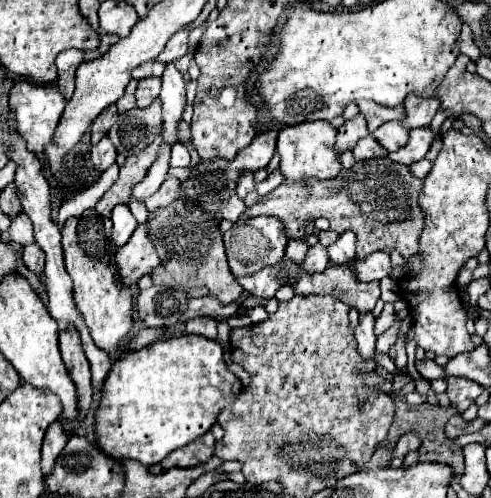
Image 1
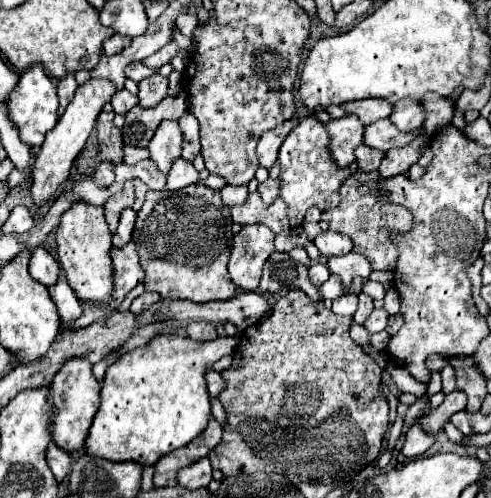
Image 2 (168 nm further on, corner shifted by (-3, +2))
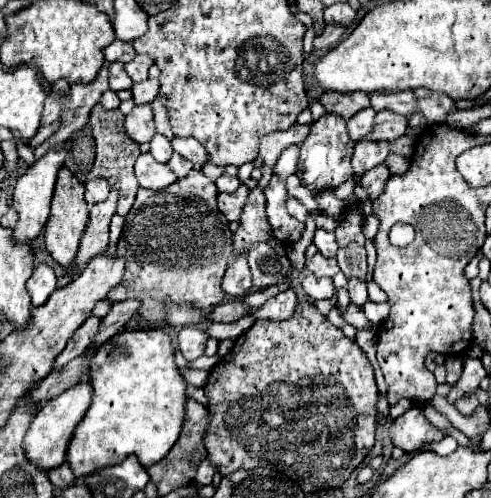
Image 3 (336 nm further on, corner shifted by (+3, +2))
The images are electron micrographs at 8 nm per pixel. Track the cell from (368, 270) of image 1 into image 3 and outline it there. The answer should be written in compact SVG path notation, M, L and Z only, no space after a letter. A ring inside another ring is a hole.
M315 253L315 257L305 261L305 269L313 273L315 277L335 277L339 273L337 259L325 259L321 253Z

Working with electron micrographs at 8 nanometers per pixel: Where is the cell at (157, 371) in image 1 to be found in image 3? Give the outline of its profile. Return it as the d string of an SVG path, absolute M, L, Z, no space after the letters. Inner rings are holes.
M161 329L117 333L93 355L89 377L93 401L73 431L65 457L75 477L117 465L127 455L137 455L145 467L161 461L181 433L187 399L169 335Z

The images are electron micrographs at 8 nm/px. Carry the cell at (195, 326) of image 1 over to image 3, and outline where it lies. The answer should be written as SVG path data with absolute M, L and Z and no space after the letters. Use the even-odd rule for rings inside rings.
M183 327L179 331L179 351L187 361L193 361L205 353L205 341L209 335L197 327Z

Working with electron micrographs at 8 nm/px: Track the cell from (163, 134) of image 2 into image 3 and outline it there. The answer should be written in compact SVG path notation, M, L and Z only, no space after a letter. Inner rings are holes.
M155 133L155 137L151 139L151 155L155 157L155 161L167 163L171 159L171 155L173 155L173 147L171 147L169 139Z

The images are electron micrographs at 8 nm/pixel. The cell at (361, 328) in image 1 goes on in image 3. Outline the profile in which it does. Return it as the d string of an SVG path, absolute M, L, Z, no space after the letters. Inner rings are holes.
M349 279L349 297L355 305L361 307L361 303L367 301L367 283L361 279Z

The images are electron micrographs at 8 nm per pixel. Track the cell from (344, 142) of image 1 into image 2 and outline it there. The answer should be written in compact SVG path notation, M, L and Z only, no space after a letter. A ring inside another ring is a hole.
M345 115L341 119L331 119L327 125L331 137L331 153L339 167L347 167L355 161L355 147L363 143L365 125L355 119L355 115Z

